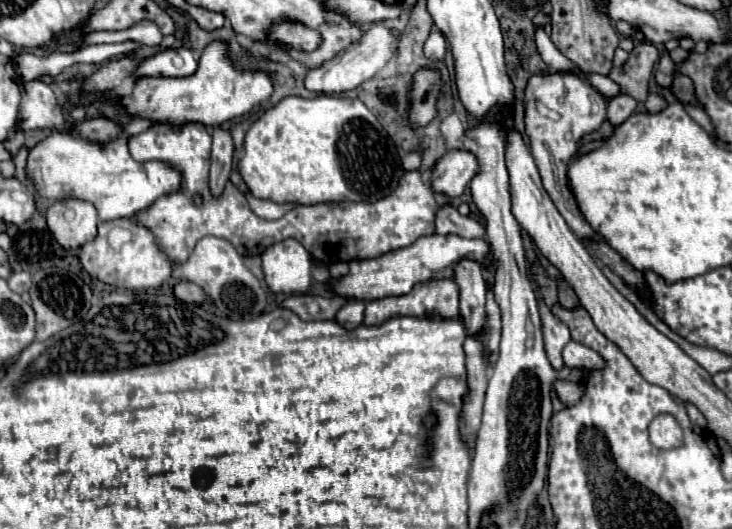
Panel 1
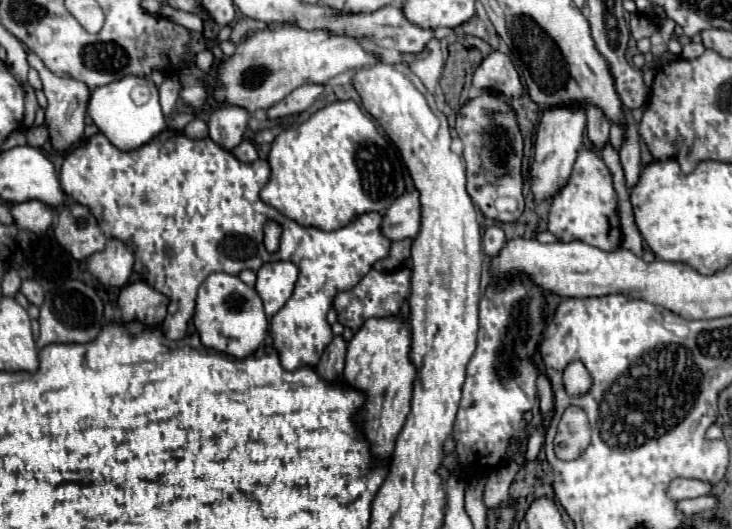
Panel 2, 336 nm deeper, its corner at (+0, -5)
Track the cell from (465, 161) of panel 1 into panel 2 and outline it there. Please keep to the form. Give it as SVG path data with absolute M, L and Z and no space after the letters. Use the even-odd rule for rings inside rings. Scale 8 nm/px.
M407 192L405 196L399 196L391 208L383 216L381 230L391 240L403 240L413 238L419 234L421 228L421 202L419 192Z

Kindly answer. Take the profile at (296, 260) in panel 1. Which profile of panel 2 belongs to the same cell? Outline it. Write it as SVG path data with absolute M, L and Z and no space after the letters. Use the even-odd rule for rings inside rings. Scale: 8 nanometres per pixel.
M269 262L257 272L257 292L265 304L265 314L273 316L291 298L299 268L293 262Z

